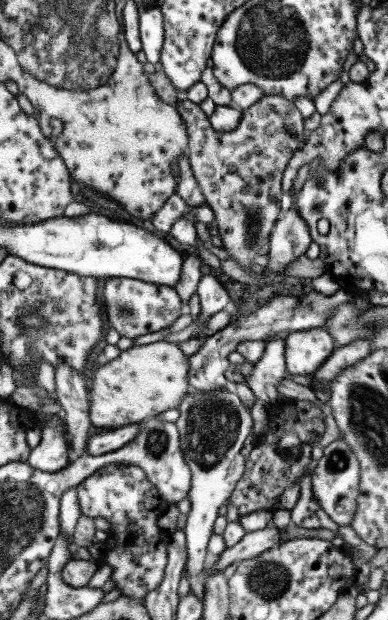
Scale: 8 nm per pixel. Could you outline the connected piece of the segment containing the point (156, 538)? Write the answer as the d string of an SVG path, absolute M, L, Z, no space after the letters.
M112 463L106 467L98 468L94 471L94 474L78 484L76 492L78 493L82 514L90 518L104 518L112 524L116 545L112 549L107 549L104 560L102 560L102 564L112 566L112 575L109 580L114 582L114 588L118 588L122 592L121 596L130 596L136 602L143 602L146 594L162 582L164 570L166 570L166 564L168 564L166 548L169 547L172 537L169 532L160 528L158 519L166 512L170 502L146 478L146 473L142 468L128 463Z

